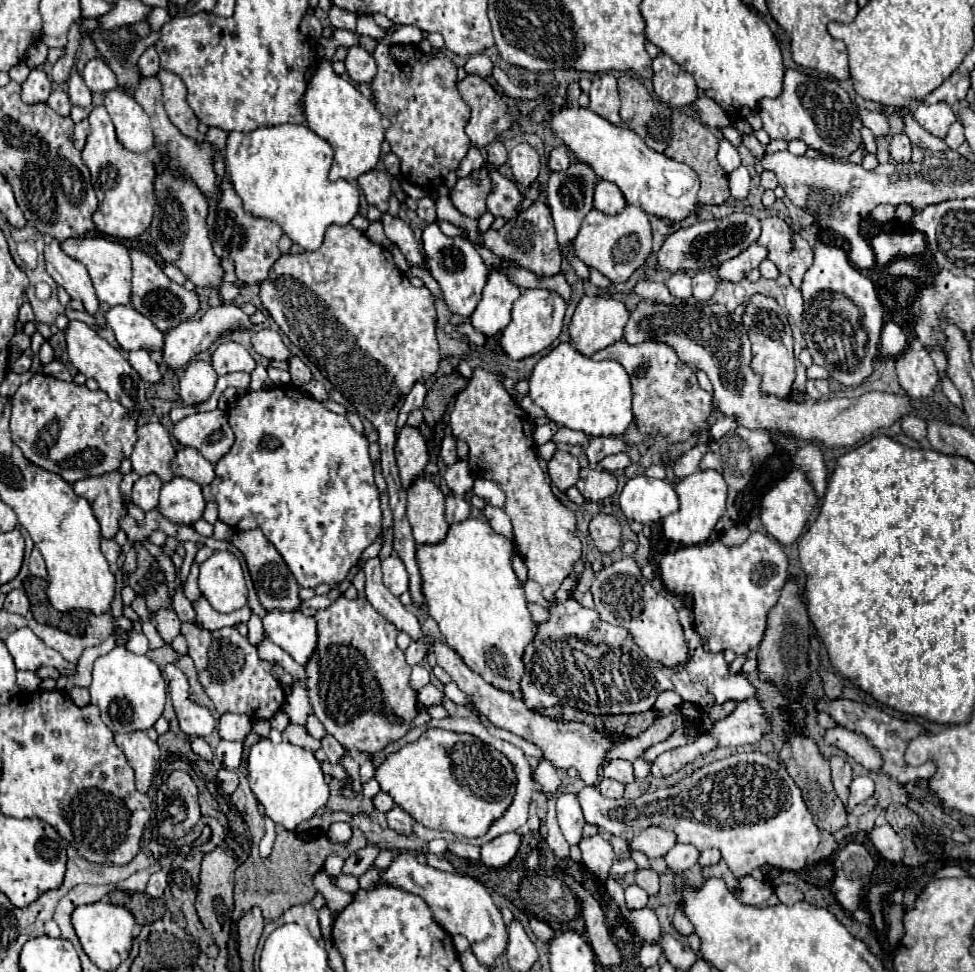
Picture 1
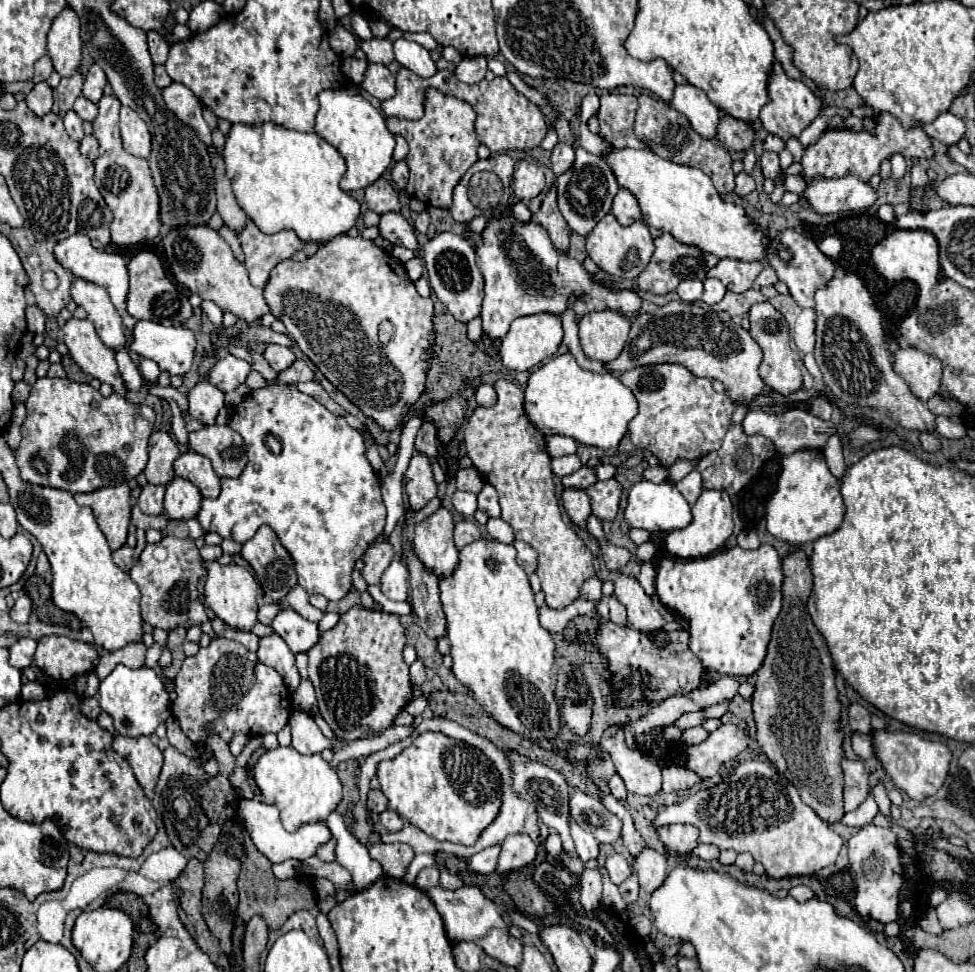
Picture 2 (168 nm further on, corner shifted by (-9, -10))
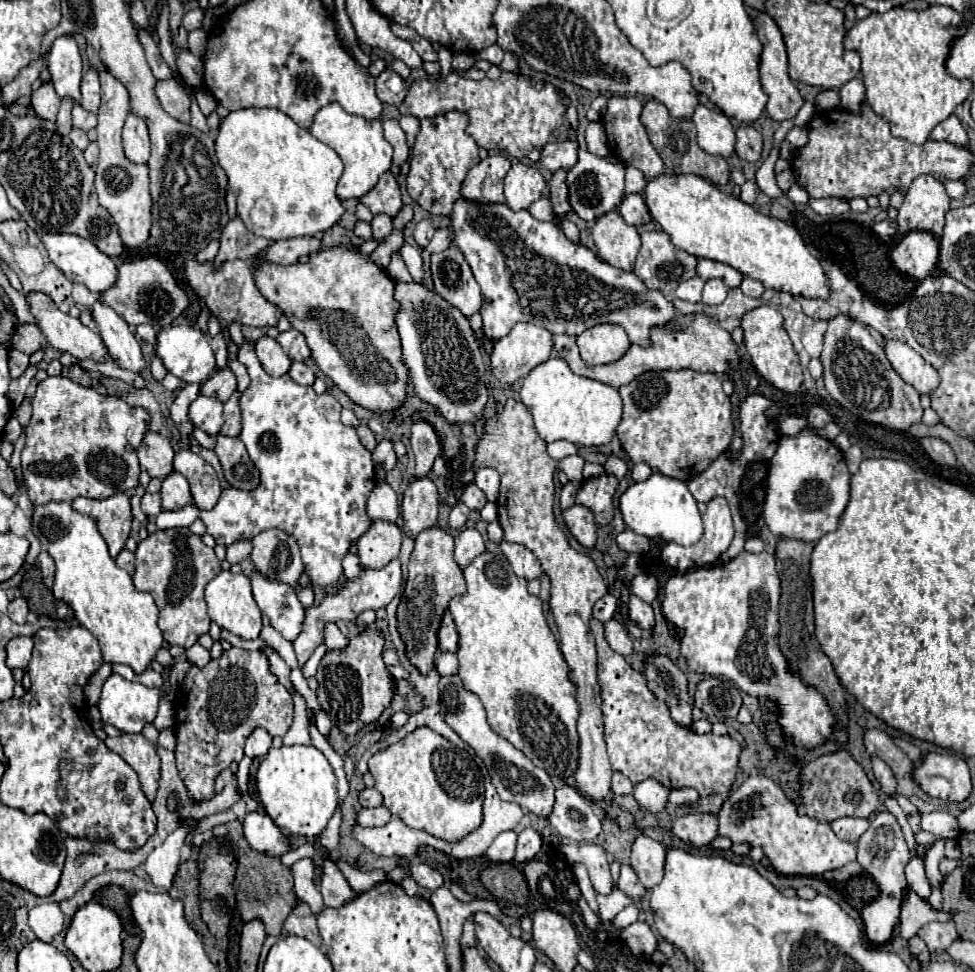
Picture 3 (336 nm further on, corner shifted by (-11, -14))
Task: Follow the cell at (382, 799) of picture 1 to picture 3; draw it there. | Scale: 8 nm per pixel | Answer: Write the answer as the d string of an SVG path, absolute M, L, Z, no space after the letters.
M371 787L371 789L363 789L359 793L359 803L363 807L379 807L379 805L383 805L383 797L381 797L381 793L377 789Z

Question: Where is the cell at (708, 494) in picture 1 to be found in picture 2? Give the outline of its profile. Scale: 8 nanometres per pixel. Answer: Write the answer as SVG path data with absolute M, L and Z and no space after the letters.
M705 489L691 509L693 509L693 521L685 529L671 531L665 539L667 551L673 557L683 557L683 559L705 557L709 553L715 553L733 533L733 519L731 519L733 507L731 507L731 499L729 499L727 491Z

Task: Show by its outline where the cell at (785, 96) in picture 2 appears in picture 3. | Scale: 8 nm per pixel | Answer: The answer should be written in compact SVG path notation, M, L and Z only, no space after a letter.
M765 11L755 17L753 25L757 29L757 35L759 35L761 43L763 43L763 51L761 51L761 57L759 57L759 75L763 79L763 83L761 83L763 85L763 91L769 97L769 101L767 101L767 113L775 121L793 119L797 115L797 111L801 109L803 99L799 95L797 85L787 75L787 51L785 51L785 43L783 43L781 31L779 31L777 23Z

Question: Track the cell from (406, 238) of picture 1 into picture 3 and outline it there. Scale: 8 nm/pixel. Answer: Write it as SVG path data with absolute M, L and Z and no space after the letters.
M375 215L371 221L371 229L373 229L373 239L383 241L393 231L393 221L389 215Z

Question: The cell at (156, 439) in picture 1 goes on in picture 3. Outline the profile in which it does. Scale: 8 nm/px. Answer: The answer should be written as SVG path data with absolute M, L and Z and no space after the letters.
M145 433L141 447L137 449L141 471L147 471L151 477L165 479L173 471L173 447L171 441L161 433Z

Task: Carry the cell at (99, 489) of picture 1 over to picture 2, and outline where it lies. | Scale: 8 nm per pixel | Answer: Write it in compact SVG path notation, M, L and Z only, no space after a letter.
M121 483L117 487L103 487L89 493L75 493L73 497L79 505L89 505L93 509L99 529L105 533L113 551L125 545L131 519L131 499L127 483Z

